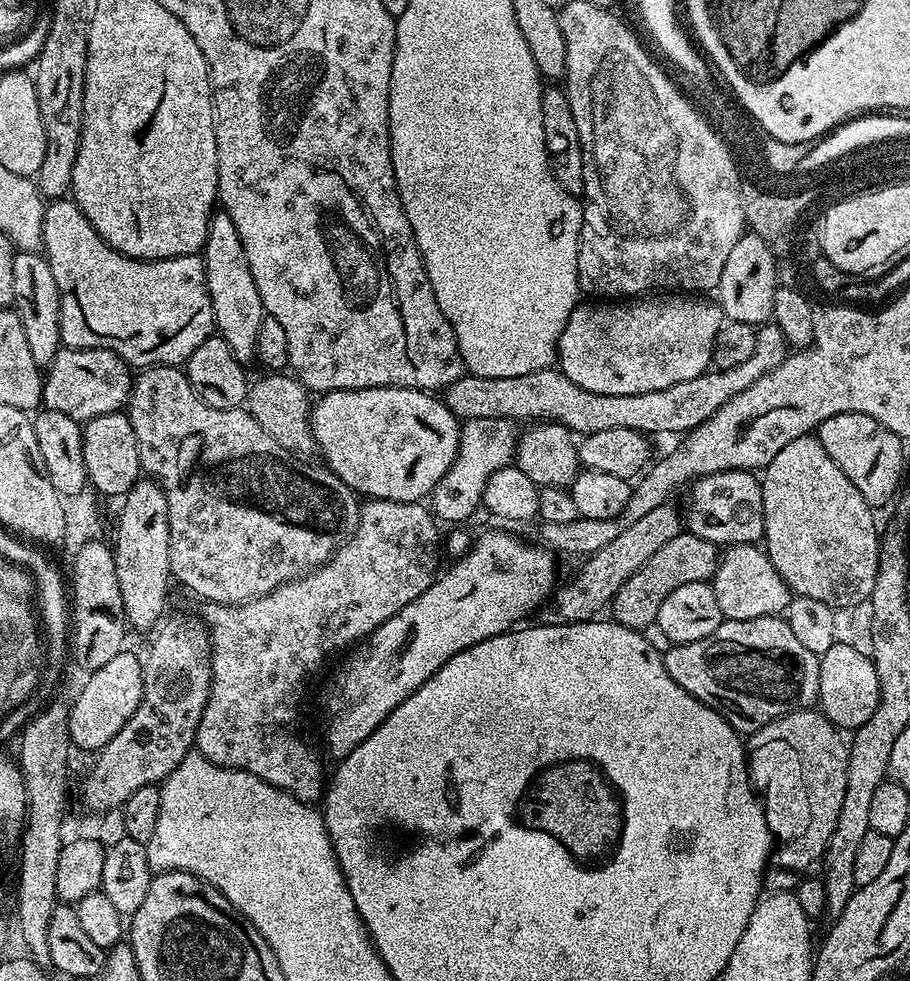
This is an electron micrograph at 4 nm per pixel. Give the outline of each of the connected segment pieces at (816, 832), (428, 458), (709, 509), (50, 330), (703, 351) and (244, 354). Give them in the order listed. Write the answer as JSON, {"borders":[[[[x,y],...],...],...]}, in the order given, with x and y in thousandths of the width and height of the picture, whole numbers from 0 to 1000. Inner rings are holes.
{"borders":[[[[891,722],[862,729],[825,747],[821,753],[820,758],[835,758],[835,756],[842,756],[848,752],[864,752],[868,756],[875,756],[875,762],[884,767],[884,775],[886,775],[886,783],[888,783],[886,799],[888,799],[888,809],[890,809],[895,832],[892,832],[890,844],[886,848],[886,856],[859,862],[862,864],[856,869],[854,878],[860,885],[881,889],[881,886],[892,882],[896,878],[898,880],[905,872],[907,862],[916,848],[916,841],[925,824],[925,814],[929,813],[930,785],[932,784],[934,765],[924,750],[926,751],[922,743],[902,725]]],[[[404,394],[402,398],[374,398],[355,401],[351,408],[352,411],[348,413],[346,411],[342,415],[340,423],[344,450],[349,459],[352,457],[360,479],[368,482],[373,489],[392,505],[413,510],[460,513],[474,505],[477,495],[481,493],[487,483],[490,483],[490,479],[498,473],[502,460],[505,458],[505,437],[508,435],[505,429],[482,405],[471,400],[457,396]]],[[[816,477],[786,481],[759,490],[755,498],[755,541],[789,557],[834,556],[840,548],[840,513],[835,490],[836,486],[830,480]]],[[[18,257],[13,262],[13,300],[12,313],[24,328],[24,336],[29,336],[29,349],[33,353],[33,362],[46,377],[57,372],[57,367],[67,357],[66,349],[66,305],[64,291],[59,287],[59,278],[55,275],[53,264],[44,257]]],[[[738,300],[735,303],[735,306],[686,304],[680,308],[638,308],[634,310],[618,336],[615,347],[611,351],[613,378],[622,385],[626,385],[626,389],[631,389],[631,393],[640,393],[640,398],[648,398],[653,402],[710,402],[714,398],[732,398],[732,393],[741,393],[741,389],[755,389],[757,385],[767,385],[767,381],[779,378],[787,341],[798,328],[796,318],[790,309],[782,304],[762,304],[756,300]]],[[[245,214],[238,215],[229,228],[229,242],[222,254],[224,282],[231,300],[231,312],[235,320],[236,337],[253,353],[253,361],[269,373],[281,367],[284,332],[288,332],[292,321],[288,304],[284,304],[284,292],[279,292],[279,279],[270,267],[270,255],[266,255],[266,245],[257,226]]]]}

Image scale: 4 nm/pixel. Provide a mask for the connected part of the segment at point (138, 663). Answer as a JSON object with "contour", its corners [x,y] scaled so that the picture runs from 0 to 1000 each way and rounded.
{"contour":[[[144,663],[125,667],[116,679],[103,683],[96,690],[97,693],[88,701],[84,715],[78,715],[75,727],[75,752],[80,759],[84,758],[95,766],[104,768],[118,760],[121,752],[143,736],[147,724],[156,716],[158,702],[158,678],[155,670],[148,669]]]}

